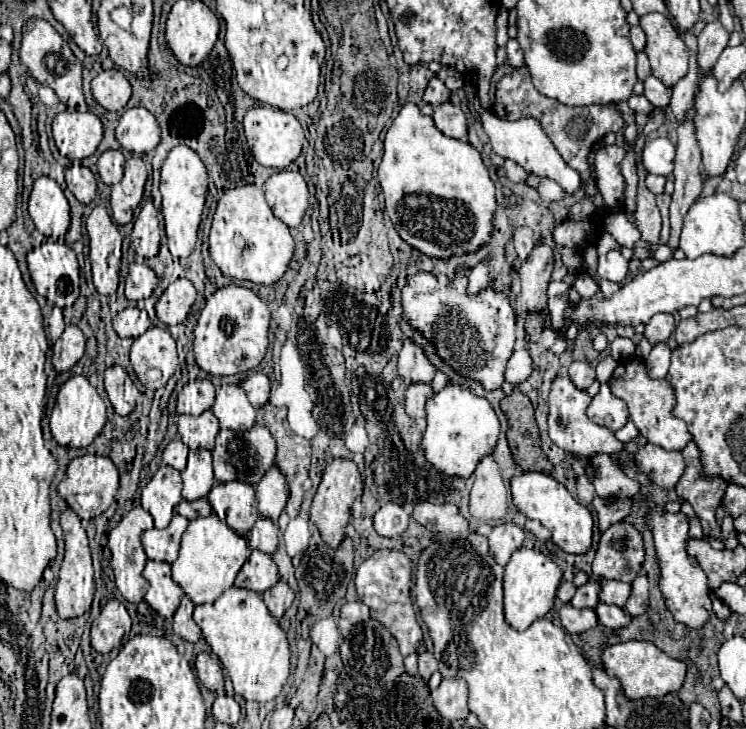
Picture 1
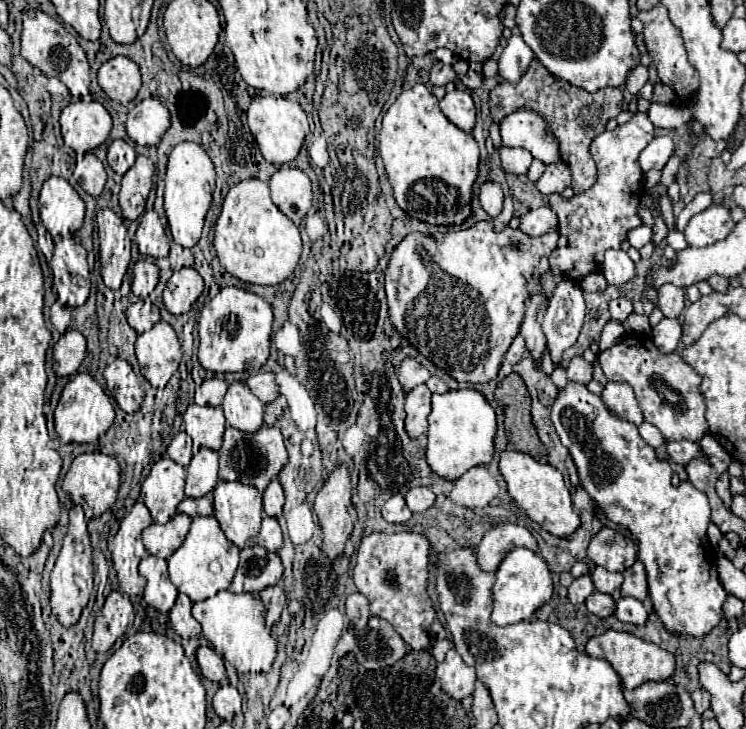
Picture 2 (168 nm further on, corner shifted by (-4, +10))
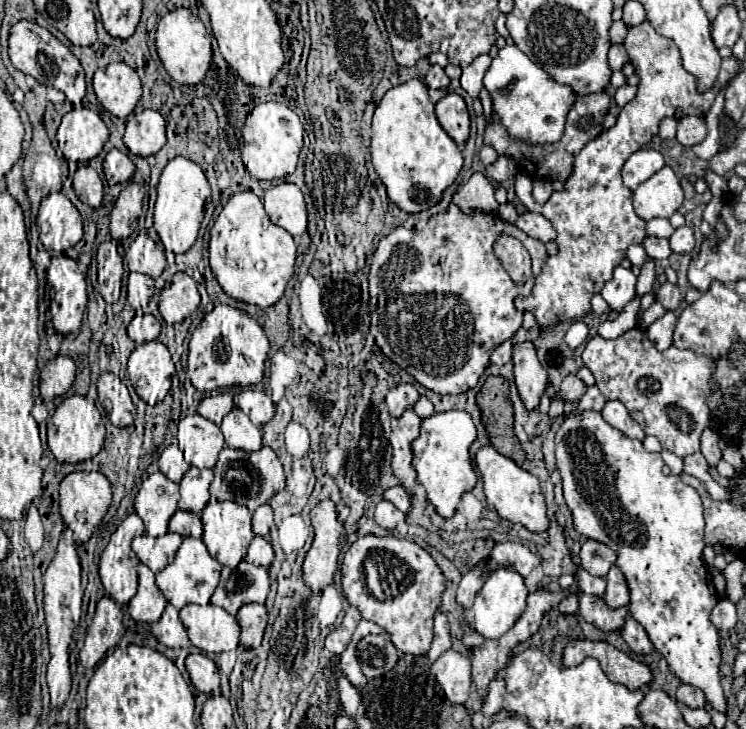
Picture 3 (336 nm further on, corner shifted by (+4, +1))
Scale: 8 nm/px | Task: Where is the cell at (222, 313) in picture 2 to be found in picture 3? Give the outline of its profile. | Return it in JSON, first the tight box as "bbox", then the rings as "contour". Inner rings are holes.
{"bbox":[188,304,270,392],"contour":[[[220,304],[208,312],[194,330],[188,346],[188,376],[196,390],[212,392],[228,386],[254,386],[264,378],[264,364],[270,352],[268,338],[260,324],[246,312]]]}

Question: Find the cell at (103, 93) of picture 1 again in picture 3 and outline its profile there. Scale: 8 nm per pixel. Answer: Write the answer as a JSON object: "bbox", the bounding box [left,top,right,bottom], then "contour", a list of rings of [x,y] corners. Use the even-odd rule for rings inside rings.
{"bbox":[94,62,142,118],"contour":[[[124,62],[98,68],[94,74],[94,92],[98,102],[118,118],[126,118],[142,96],[142,82]]]}

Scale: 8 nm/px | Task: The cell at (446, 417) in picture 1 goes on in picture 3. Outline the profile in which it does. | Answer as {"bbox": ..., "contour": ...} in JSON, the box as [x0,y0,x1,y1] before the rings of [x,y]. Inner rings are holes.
{"bbox":[414,410,476,518],"contour":[[[450,410],[434,414],[422,420],[420,436],[414,440],[414,470],[418,474],[418,482],[426,488],[426,498],[434,504],[436,512],[442,518],[452,518],[456,514],[456,506],[464,492],[472,490],[476,484],[476,472],[470,462],[468,448],[476,440],[476,426],[464,410]]]}

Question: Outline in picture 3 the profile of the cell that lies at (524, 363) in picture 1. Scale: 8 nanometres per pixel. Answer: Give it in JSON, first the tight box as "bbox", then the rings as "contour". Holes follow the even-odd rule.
{"bbox":[490,340,512,366],"contour":[[[506,340],[506,342],[502,342],[500,346],[496,346],[490,360],[492,360],[494,364],[498,364],[498,366],[504,366],[506,362],[510,362],[510,360],[512,360],[512,342]]]}

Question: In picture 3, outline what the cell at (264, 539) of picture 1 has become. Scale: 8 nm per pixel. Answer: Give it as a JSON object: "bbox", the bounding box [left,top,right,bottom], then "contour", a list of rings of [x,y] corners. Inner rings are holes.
{"bbox":[246,536,274,568],"contour":[[[254,536],[252,544],[248,546],[248,554],[246,554],[246,560],[254,566],[264,566],[268,568],[274,560],[274,550],[270,546],[270,542],[262,536]]]}

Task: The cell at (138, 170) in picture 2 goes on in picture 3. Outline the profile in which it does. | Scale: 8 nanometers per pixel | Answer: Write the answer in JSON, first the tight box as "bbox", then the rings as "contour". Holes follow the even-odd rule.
{"bbox":[110,182,146,242],"contour":[[[128,182],[124,186],[124,190],[120,192],[112,214],[110,214],[110,236],[112,240],[120,242],[128,236],[132,236],[132,232],[136,230],[138,218],[142,214],[142,200],[146,196],[144,184],[136,184],[136,182]]]}

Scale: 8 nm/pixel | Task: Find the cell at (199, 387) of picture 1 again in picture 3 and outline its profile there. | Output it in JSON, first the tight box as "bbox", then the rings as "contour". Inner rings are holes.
{"bbox":[198,392,234,424],"contour":[[[220,392],[220,394],[212,394],[212,396],[206,396],[200,406],[198,406],[198,414],[212,420],[214,424],[220,424],[222,418],[234,408],[234,402],[232,402],[232,396],[228,392]]]}

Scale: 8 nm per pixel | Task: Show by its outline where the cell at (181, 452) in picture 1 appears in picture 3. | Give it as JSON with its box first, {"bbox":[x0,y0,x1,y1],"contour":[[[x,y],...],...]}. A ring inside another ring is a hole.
{"bbox":[160,444,190,484],"contour":[[[170,444],[170,446],[162,452],[162,456],[160,456],[160,472],[162,472],[168,480],[172,480],[172,482],[178,484],[188,470],[190,470],[190,464],[184,460],[178,444]]]}

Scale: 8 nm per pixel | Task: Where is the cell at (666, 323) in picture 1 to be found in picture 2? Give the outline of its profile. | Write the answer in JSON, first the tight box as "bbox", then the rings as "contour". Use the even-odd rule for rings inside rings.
{"bbox":[658,285,684,319],"contour":[[[664,285],[662,293],[658,295],[658,307],[668,319],[676,319],[684,309],[684,291],[674,285]]]}

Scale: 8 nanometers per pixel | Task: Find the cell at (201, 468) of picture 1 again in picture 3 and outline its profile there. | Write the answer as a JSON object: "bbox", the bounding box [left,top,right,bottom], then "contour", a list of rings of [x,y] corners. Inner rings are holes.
{"bbox":[178,468,214,514],"contour":[[[190,468],[186,476],[180,482],[180,502],[178,508],[184,512],[194,512],[200,514],[204,506],[208,504],[208,488],[212,484],[214,472],[212,470],[200,470],[200,468]]]}

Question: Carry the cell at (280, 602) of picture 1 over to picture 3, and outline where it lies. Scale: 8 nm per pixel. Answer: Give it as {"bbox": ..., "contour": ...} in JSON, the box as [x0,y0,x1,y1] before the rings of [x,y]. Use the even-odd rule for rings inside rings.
{"bbox":[236,604,268,648],"contour":[[[246,604],[238,610],[236,622],[240,626],[240,644],[244,648],[258,648],[268,622],[266,608],[262,604]]]}

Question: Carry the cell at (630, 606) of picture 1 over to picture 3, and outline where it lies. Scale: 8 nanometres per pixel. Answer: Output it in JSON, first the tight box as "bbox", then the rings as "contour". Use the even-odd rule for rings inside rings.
{"bbox":[602,566,630,608],"contour":[[[612,566],[608,576],[606,576],[606,594],[602,596],[604,602],[610,608],[620,608],[620,606],[628,606],[630,596],[628,596],[628,586],[626,586],[626,578],[624,574],[618,570],[618,566]]]}

